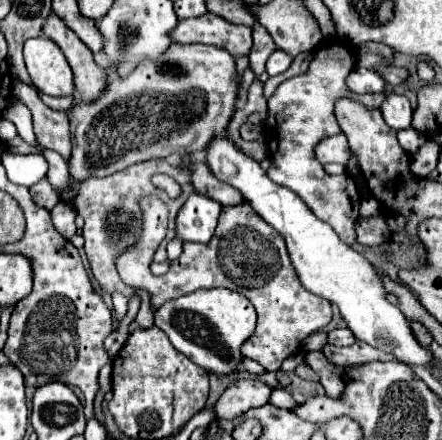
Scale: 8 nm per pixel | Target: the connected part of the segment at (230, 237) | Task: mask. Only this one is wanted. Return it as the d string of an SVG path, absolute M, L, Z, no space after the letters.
M156 195L140 199L144 219L142 232L134 245L130 245L118 259L116 269L122 281L130 287L140 287L152 293L152 305L158 309L168 299L192 293L196 289L226 287L242 293L256 309L258 321L254 335L242 345L242 355L258 361L266 371L280 369L282 361L296 351L302 341L326 327L332 319L330 301L306 291L294 273L290 255L286 251L284 237L274 231L250 205L224 207L216 233L210 243L186 243L184 253L170 263L170 269L162 277L154 276L150 264L157 246L166 236L168 208Z

